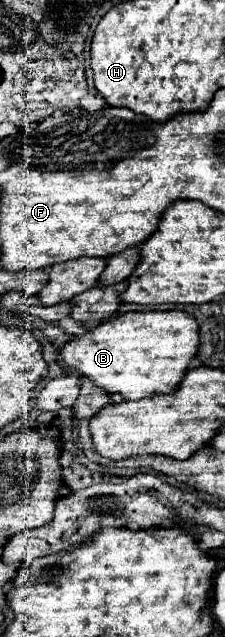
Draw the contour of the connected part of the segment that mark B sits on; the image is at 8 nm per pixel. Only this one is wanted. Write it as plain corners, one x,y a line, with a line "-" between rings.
141,311
117,315
111,321
105,321
99,327
91,329
87,335
73,339
59,353
59,363
65,371
81,371
87,379
91,379
107,393
119,393
125,399
143,399
159,393
173,393
189,371
197,349
199,325
193,315
185,311

